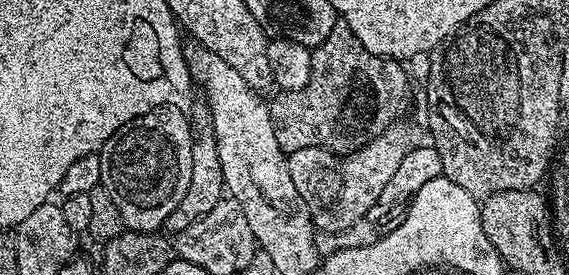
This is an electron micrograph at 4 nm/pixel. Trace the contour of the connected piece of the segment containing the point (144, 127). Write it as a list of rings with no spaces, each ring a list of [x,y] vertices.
[[[160,106],[145,114],[135,116],[114,132],[103,143],[97,155],[101,162],[100,185],[109,190],[109,198],[121,210],[124,225],[133,232],[159,232],[166,225],[169,214],[177,210],[185,190],[189,190],[189,178],[193,174],[193,129],[188,113],[179,106]]]

